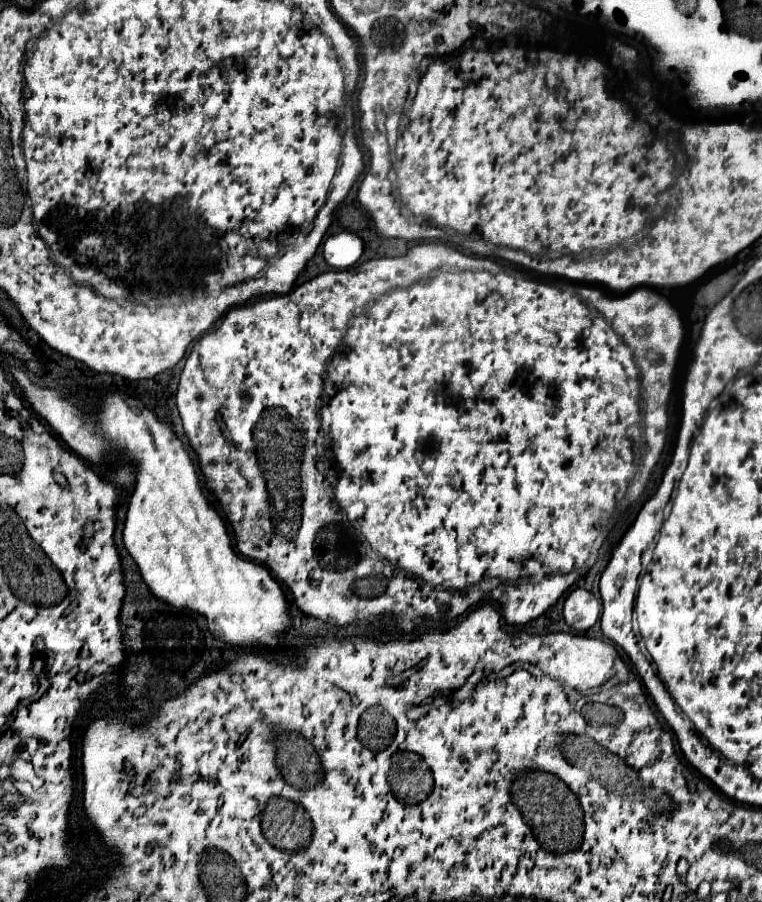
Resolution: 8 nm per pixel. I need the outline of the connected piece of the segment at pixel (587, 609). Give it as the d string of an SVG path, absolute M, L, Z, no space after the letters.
M578 587L568 593L564 601L564 619L576 631L588 631L600 617L602 601L586 589Z

